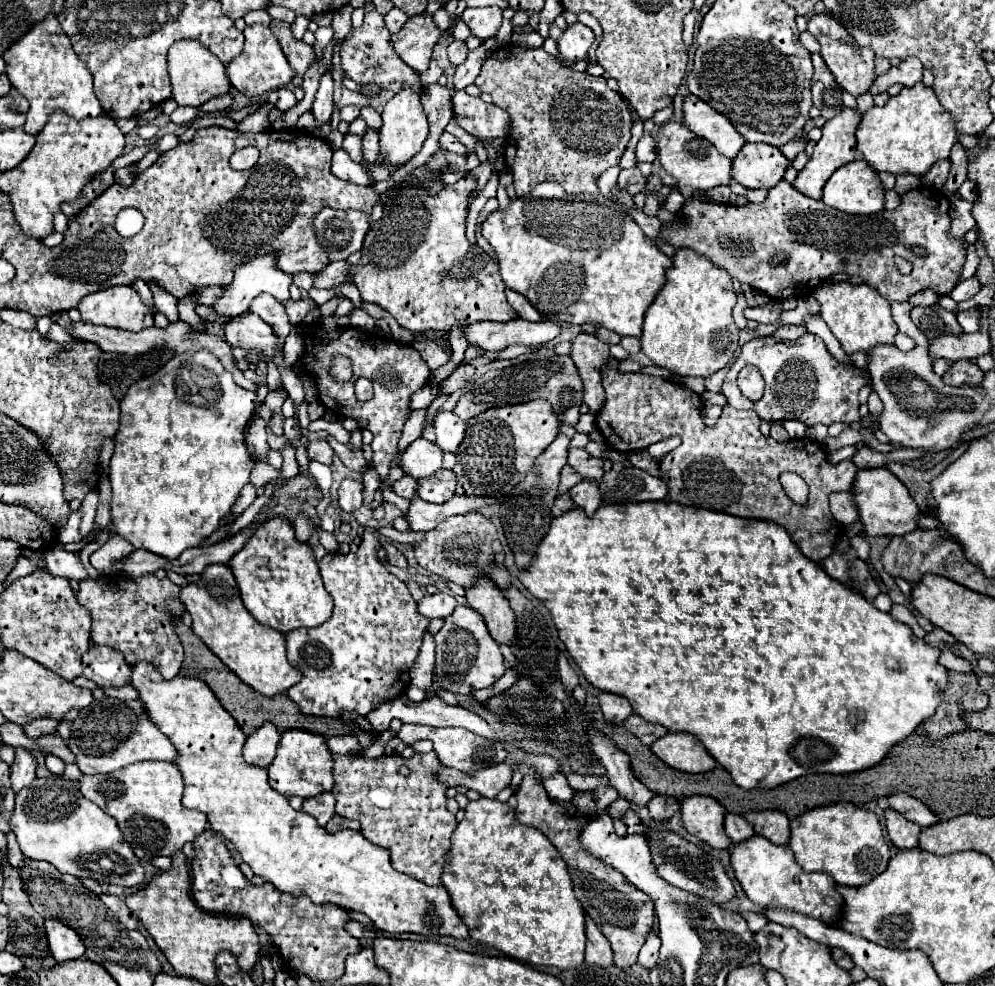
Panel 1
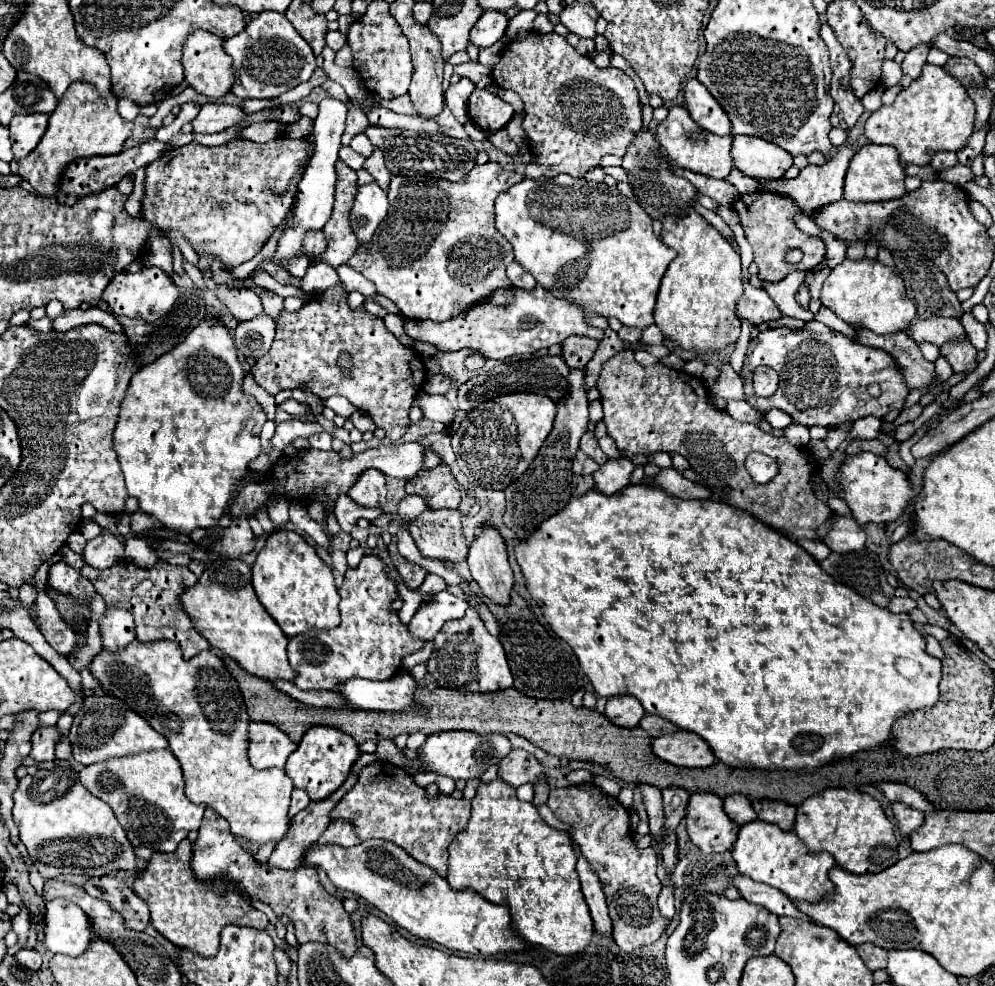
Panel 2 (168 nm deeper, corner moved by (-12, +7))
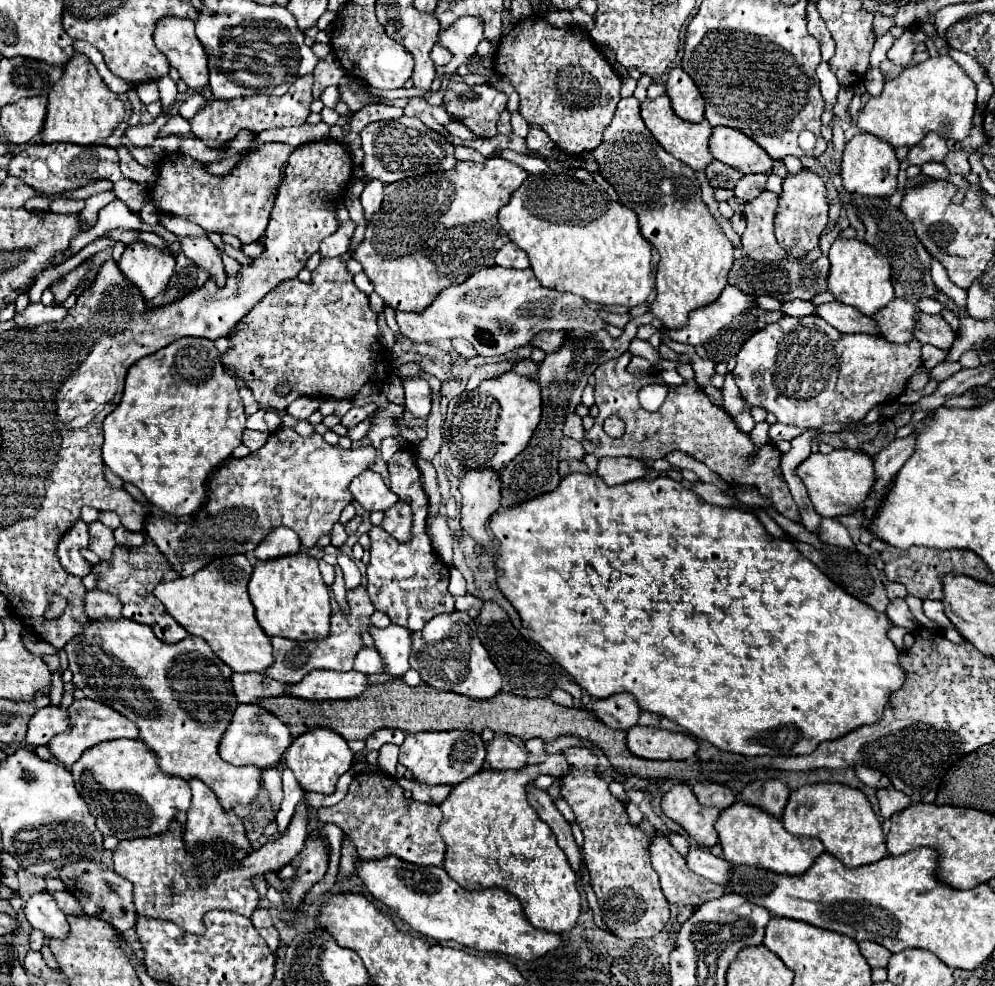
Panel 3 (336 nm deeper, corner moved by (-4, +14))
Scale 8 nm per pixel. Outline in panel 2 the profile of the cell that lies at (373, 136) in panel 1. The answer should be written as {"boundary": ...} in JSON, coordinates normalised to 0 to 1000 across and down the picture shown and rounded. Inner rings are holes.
{"boundary":[[[376,151],[376,155],[366,163],[366,171],[378,182],[378,186],[390,194],[390,188],[392,188],[392,175],[386,167],[386,157],[382,155],[382,151]]]}

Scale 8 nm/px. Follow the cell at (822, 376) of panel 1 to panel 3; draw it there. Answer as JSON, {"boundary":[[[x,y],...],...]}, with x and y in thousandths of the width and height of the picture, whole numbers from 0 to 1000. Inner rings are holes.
{"boundary":[[[786,320],[784,327],[762,335],[742,357],[742,369],[738,373],[740,389],[746,402],[756,412],[766,412],[776,418],[782,428],[802,434],[824,434],[828,430],[854,430],[866,426],[880,410],[894,410],[909,398],[911,385],[925,371],[925,347],[896,349],[886,341],[872,339],[844,339],[824,320],[796,323]]]}

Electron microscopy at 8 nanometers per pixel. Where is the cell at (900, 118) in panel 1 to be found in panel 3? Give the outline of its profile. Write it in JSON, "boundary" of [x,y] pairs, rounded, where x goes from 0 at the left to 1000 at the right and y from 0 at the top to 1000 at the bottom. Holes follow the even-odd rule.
{"boundary":[[[935,57],[933,61],[909,69],[909,73],[888,85],[882,99],[874,99],[864,112],[860,128],[866,134],[878,136],[898,150],[921,148],[933,134],[941,134],[947,140],[969,142],[977,130],[977,118],[981,110],[981,85],[955,57]]]}

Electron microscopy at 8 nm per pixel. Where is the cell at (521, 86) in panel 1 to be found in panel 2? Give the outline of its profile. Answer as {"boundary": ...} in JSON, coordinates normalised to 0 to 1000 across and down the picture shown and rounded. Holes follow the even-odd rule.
{"boundary":[[[535,31],[523,42],[513,42],[494,76],[501,88],[521,94],[527,102],[527,133],[533,141],[533,151],[539,157],[529,169],[531,180],[559,180],[563,175],[587,180],[601,167],[605,157],[625,159],[635,139],[639,139],[639,131],[645,127],[645,113],[635,80],[617,68],[601,70],[593,58],[579,54],[565,35]]]}

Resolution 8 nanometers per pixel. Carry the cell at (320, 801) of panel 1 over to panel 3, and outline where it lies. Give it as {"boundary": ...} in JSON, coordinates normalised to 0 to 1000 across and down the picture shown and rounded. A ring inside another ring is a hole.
{"boundary":[[[304,811],[299,813],[289,840],[279,850],[255,862],[243,874],[231,874],[219,868],[217,858],[197,858],[195,862],[187,864],[183,838],[175,832],[167,846],[121,854],[115,864],[115,882],[135,897],[135,917],[141,929],[169,933],[183,943],[201,949],[205,943],[203,931],[211,923],[231,923],[243,929],[251,929],[261,917],[259,905],[255,903],[251,890],[257,886],[281,882],[283,878],[291,876],[291,872],[304,862],[308,846],[310,813]]]}

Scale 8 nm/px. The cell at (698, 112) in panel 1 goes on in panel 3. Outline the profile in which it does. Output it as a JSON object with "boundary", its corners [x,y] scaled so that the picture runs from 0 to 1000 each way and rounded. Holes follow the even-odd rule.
{"boundary":[[[679,67],[671,75],[671,85],[669,85],[669,95],[675,101],[677,114],[691,124],[706,124],[708,122],[708,99],[699,91],[699,85],[691,75]]]}

